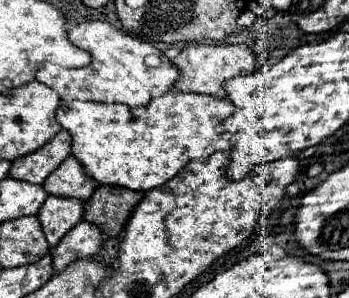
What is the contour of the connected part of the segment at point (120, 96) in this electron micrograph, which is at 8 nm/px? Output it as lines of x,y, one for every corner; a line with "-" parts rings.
93,20
93,22
75,24
73,28
67,30
67,38
71,40
71,44
91,54
93,58
91,64
77,70
65,70
59,66
43,66
35,74
35,80
55,90
61,100
147,106
151,98
161,96
169,88
173,88
175,80
179,78
179,70
165,58
161,50
157,50
149,42
129,36
127,32
111,26
109,22

